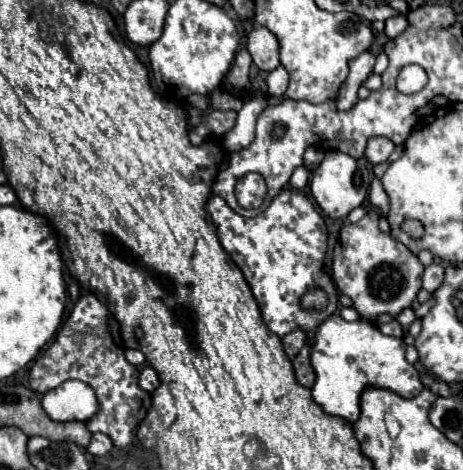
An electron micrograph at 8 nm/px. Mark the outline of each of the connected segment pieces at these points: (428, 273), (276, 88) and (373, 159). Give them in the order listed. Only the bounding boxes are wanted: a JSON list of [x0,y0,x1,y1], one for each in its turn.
[[422,263,444,293],[266,67,288,97],[366,137,396,163]]

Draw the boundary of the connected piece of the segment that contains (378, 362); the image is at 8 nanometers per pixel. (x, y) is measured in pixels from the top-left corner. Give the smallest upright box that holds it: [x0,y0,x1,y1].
[310,313,424,423]

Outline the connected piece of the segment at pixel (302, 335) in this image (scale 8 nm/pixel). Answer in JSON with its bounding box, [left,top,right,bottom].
[282,329,308,359]

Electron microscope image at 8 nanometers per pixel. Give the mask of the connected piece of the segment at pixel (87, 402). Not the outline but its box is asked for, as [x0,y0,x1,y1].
[42,379,98,421]

